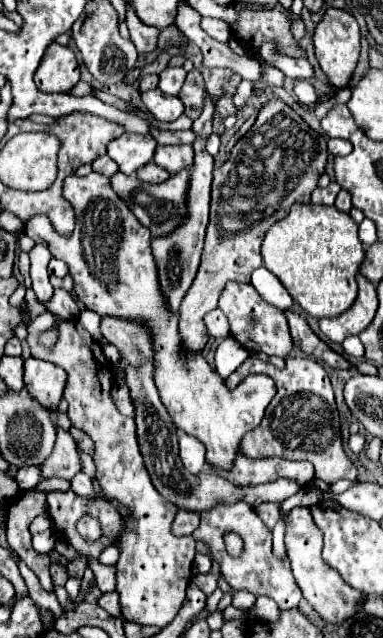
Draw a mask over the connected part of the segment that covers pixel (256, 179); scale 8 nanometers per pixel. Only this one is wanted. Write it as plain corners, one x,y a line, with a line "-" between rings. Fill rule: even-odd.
273,98
263,104
255,126
235,144
229,160
221,166
215,168
213,172
213,190
211,190
211,220
207,226
207,236
205,236
205,248
199,264
199,272
187,292
187,296
181,302
179,314
179,332
189,350
201,350
207,340
209,332
205,330
203,316
211,310
217,308
217,300
225,288
227,282
251,282
251,272
263,264
261,260
261,242
265,232
285,218
295,202
301,204
311,204
311,192
317,188
317,178
325,172
327,164
327,140
325,136
317,134
311,130
305,120
289,108
281,98

